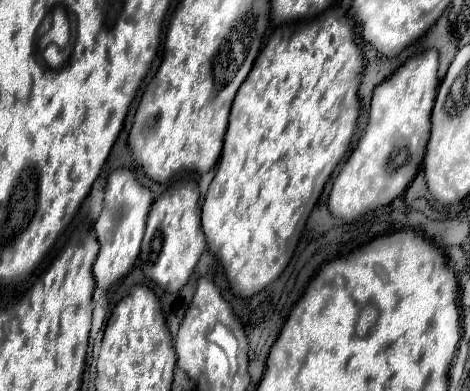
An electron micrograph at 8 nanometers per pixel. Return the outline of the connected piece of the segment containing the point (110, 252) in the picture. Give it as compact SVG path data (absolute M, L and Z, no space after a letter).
M116 169L110 173L104 193L104 209L94 225L100 253L94 263L94 279L96 285L108 289L112 283L122 279L134 265L140 253L140 241L146 229L146 217L152 205L152 193L142 187L130 169Z

